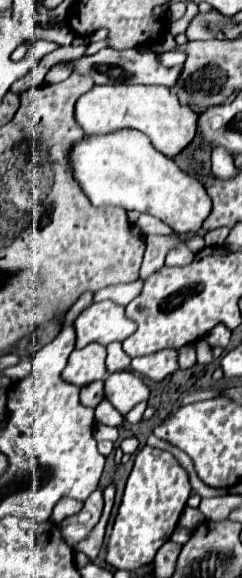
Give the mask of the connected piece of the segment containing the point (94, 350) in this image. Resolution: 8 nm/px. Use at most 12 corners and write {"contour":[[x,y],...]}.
{"contour":[[105,348],[73,350],[63,380],[85,386],[103,380]]}

